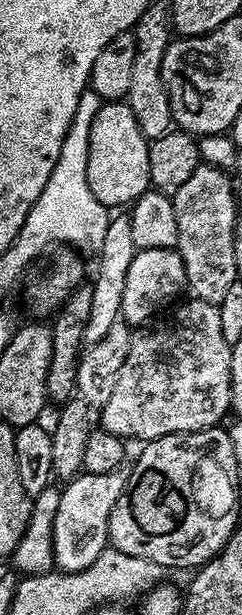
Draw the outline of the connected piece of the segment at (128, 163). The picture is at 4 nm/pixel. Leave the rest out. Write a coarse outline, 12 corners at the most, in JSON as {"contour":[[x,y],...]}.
{"contour":[[122,100],[90,124],[89,189],[128,206],[150,188],[149,142]]}

